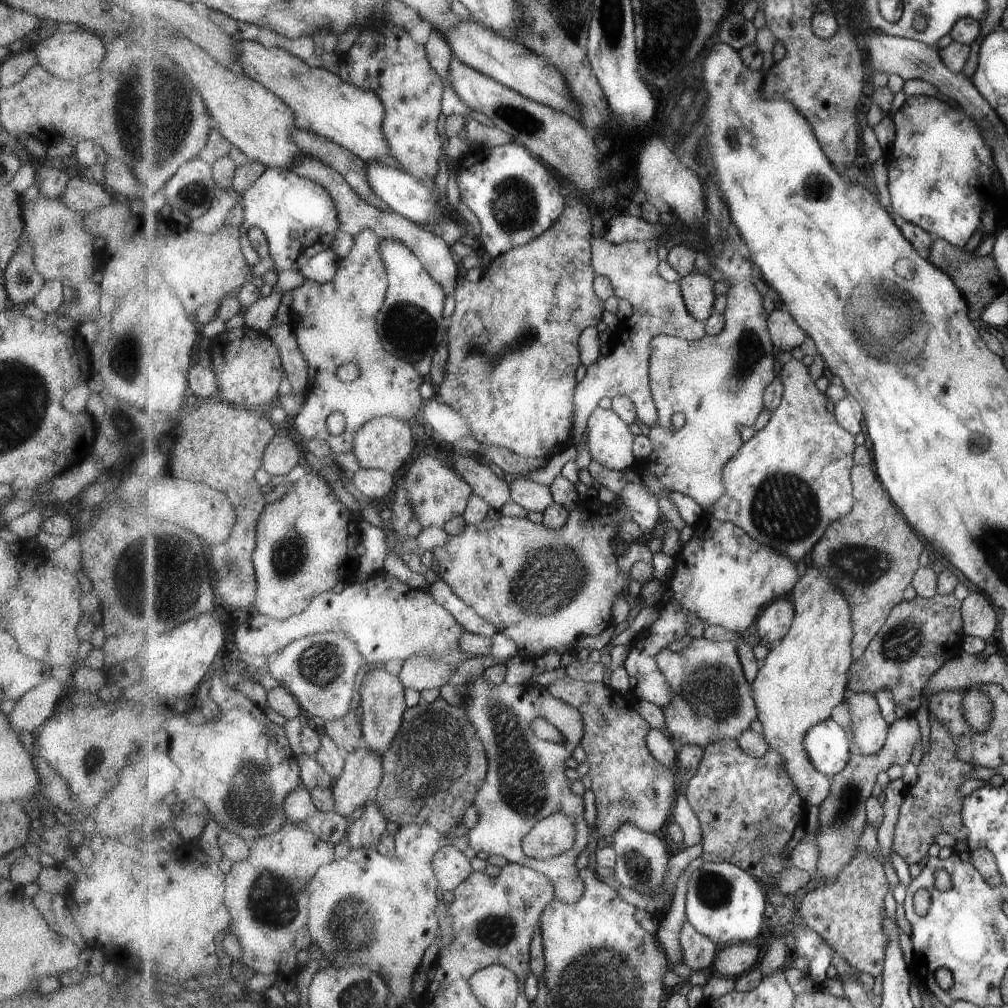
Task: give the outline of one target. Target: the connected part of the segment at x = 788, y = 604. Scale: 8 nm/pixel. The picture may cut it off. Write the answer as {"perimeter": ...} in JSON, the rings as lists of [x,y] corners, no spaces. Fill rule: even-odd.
{"perimeter":[[[790,597],[771,601],[757,619],[759,636],[766,642],[779,642],[789,634],[796,618],[796,606]]]}

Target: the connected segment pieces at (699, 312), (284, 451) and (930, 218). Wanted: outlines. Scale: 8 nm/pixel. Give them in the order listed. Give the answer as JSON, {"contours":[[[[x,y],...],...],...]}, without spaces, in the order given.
{"contours":[[[[703,272],[682,277],[680,285],[688,309],[695,318],[706,322],[715,312],[715,281]]],[[[277,437],[265,449],[262,468],[271,476],[287,476],[298,458],[301,458],[301,451],[297,444],[291,438]]],[[[936,97],[909,99],[893,114],[896,137],[893,146],[887,150],[889,162],[888,186],[891,188],[891,204],[897,214],[907,222],[923,226],[936,239],[948,240],[958,247],[967,246],[971,236],[977,232],[987,206],[987,190],[995,192],[991,176],[997,174],[991,148],[979,134],[977,124],[961,110],[955,110],[949,102]]]]}

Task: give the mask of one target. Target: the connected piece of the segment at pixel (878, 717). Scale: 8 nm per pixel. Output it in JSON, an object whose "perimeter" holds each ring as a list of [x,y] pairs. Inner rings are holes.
{"perimeter":[[[850,692],[845,700],[851,722],[848,726],[849,732],[854,736],[857,748],[866,755],[877,754],[886,745],[890,724],[885,720],[881,712],[880,704],[877,702],[876,695],[871,693]]]}

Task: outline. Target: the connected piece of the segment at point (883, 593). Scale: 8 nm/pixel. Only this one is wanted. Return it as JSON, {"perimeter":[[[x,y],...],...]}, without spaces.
{"perimeter":[[[855,465],[852,470],[856,504],[853,510],[831,526],[812,550],[812,564],[828,572],[844,590],[852,604],[854,658],[861,661],[871,641],[888,621],[892,610],[903,602],[905,590],[919,570],[919,556],[925,550],[923,540],[911,530],[903,514],[895,510],[878,472],[869,466]]]}

